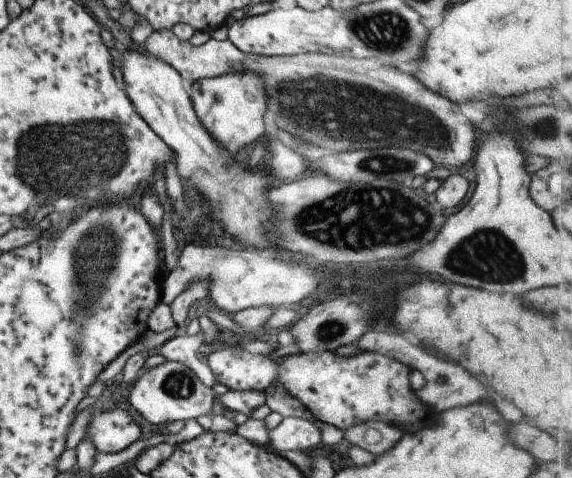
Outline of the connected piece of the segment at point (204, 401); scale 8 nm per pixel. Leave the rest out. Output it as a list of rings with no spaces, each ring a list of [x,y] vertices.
[[[173,361],[148,369],[142,377],[134,381],[128,395],[130,405],[148,425],[162,425],[176,419],[185,422],[195,420],[200,415],[208,415],[211,412],[214,414],[212,408],[218,404],[211,387],[203,385],[189,367]]]

